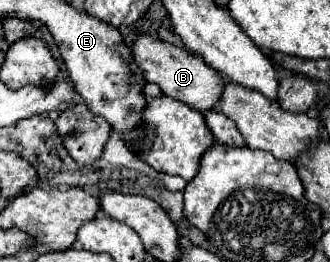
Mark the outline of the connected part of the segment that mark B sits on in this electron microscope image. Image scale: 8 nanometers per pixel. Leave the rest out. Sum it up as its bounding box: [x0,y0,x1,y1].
[131,36,225,112]

